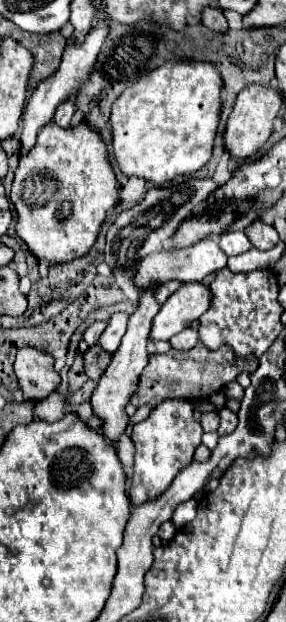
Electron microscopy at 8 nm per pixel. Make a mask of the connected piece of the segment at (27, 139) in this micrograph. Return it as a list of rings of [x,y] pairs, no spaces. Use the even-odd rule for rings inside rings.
[[[100,22],[96,28],[90,30],[90,34],[86,36],[86,40],[84,40],[82,44],[76,44],[74,40],[70,40],[70,42],[66,44],[66,50],[64,50],[64,56],[62,56],[62,62],[60,62],[58,70],[56,70],[50,78],[42,80],[42,82],[38,84],[38,88],[34,90],[34,94],[30,96],[30,100],[28,100],[28,108],[26,108],[26,116],[24,116],[24,118],[26,118],[26,120],[24,120],[24,130],[22,130],[22,136],[20,136],[22,152],[28,152],[28,150],[34,146],[38,130],[40,130],[44,124],[48,124],[48,122],[52,120],[56,106],[58,106],[62,100],[66,100],[66,98],[88,78],[88,72],[92,70],[92,64],[96,62],[98,52],[100,52],[100,46],[104,44],[106,36],[108,36],[108,26],[106,26],[106,22]]]

